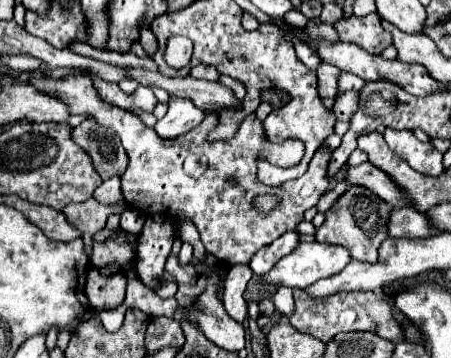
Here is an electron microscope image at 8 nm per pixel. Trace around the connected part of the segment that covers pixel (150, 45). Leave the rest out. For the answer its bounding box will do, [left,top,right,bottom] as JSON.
[139,25,158,57]

